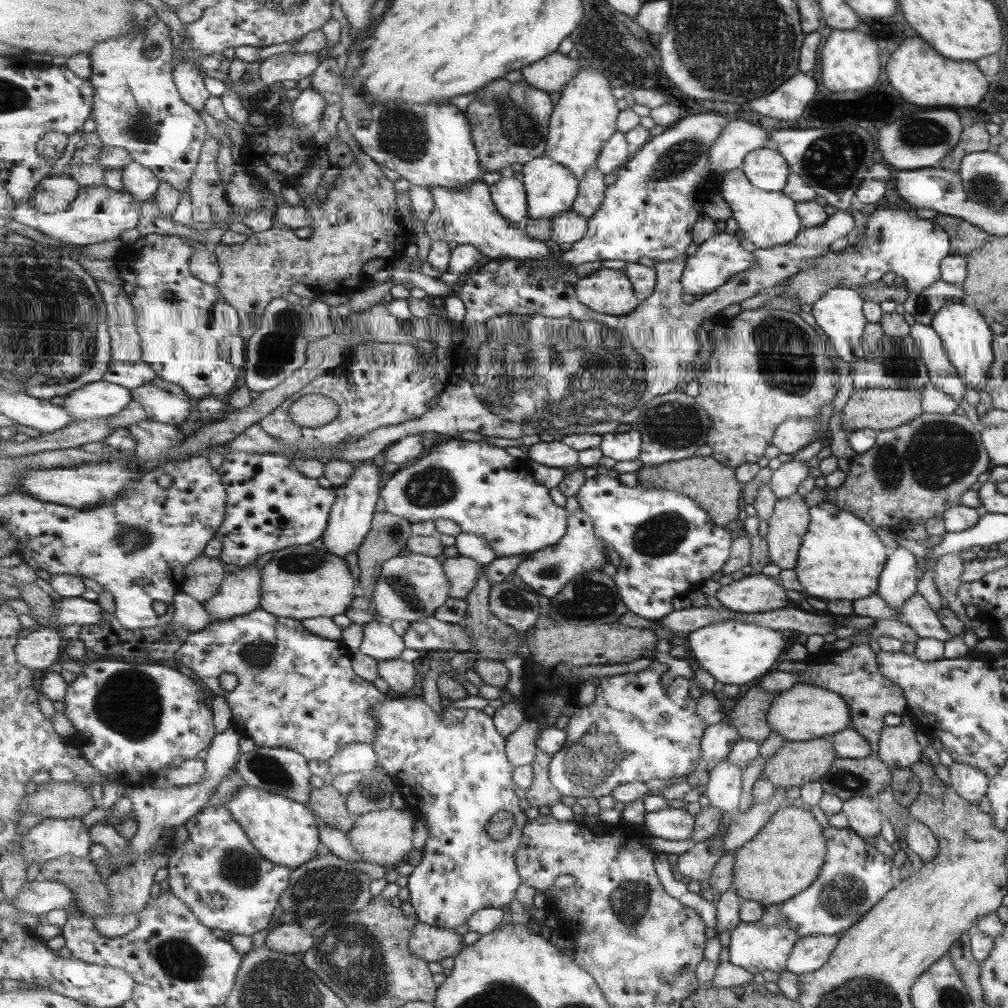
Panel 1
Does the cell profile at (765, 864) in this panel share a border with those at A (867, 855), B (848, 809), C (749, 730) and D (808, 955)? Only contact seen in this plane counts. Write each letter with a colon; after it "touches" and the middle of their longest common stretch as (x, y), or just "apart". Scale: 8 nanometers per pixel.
A: touches (817, 872)
B: apart
C: apart
D: apart

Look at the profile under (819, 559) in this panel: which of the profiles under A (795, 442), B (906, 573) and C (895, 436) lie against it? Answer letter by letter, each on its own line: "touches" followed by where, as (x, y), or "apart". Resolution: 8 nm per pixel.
A: apart
B: touches (877, 580)
C: touches (848, 511)

